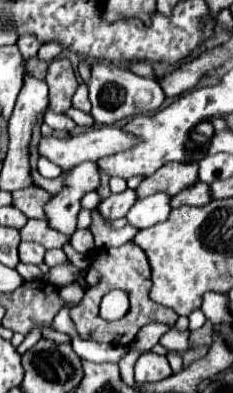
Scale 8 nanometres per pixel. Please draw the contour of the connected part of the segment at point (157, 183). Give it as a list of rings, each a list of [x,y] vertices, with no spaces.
[[[166,164],[152,176],[144,178],[142,184],[136,188],[138,200],[154,194],[154,192],[166,192],[168,196],[178,194],[182,188],[188,188],[190,184],[198,182],[198,164]]]

